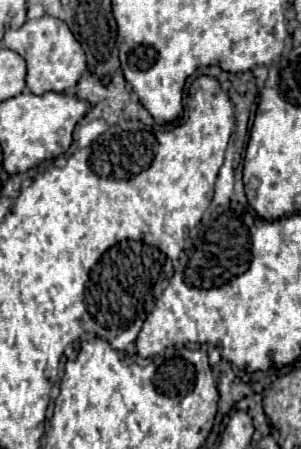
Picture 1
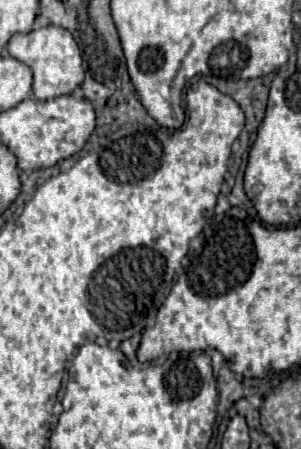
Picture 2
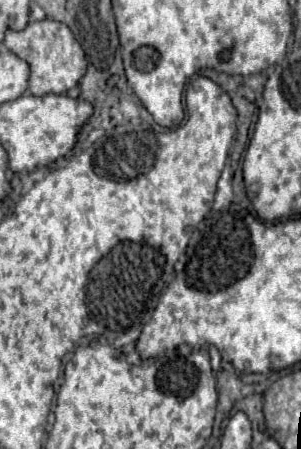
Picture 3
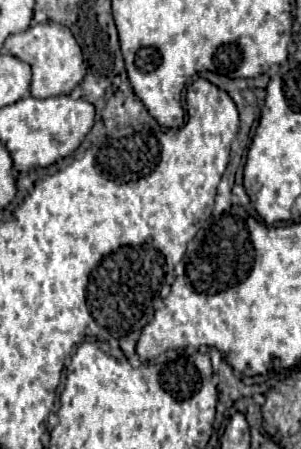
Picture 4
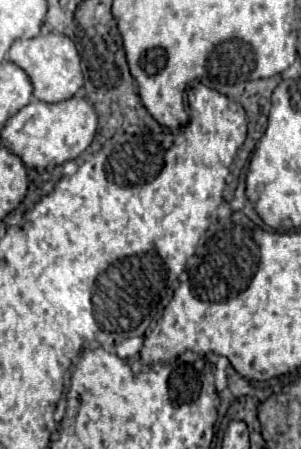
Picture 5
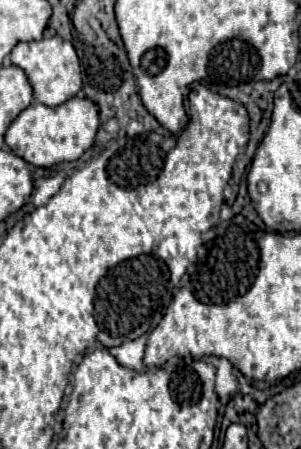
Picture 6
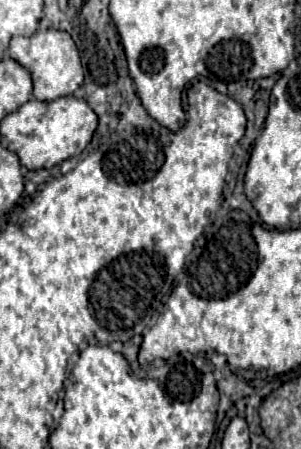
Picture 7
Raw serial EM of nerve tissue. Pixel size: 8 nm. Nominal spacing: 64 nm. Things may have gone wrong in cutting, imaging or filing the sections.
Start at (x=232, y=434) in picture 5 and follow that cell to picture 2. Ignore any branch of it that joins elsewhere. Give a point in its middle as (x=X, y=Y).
(x=235, y=445)

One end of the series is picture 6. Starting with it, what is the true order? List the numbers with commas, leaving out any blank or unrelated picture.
6, 5, 7, 2, 4, 3, 1

